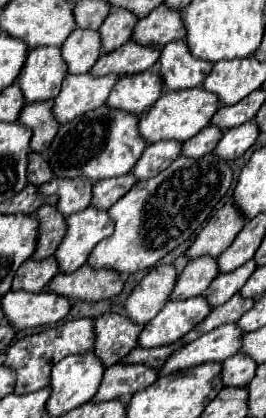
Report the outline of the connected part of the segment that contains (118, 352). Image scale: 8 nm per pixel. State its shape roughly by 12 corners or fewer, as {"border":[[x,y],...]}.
{"border":[[122,314],[96,318],[94,352],[104,366],[138,346],[142,324]]}

